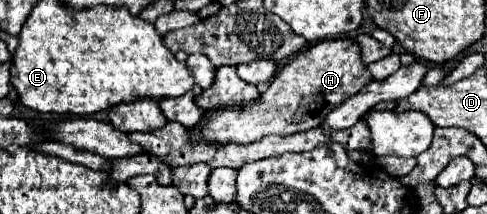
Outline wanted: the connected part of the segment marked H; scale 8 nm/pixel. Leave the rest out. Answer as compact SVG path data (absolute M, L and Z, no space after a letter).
M351 37L319 41L317 45L295 55L291 63L273 77L269 89L259 99L243 107L207 113L207 123L199 123L199 127L191 129L191 137L219 145L247 145L267 135L293 135L299 131L309 131L319 127L329 111L359 93L369 81L373 81L373 75L367 71L367 65L361 59L357 41Z

